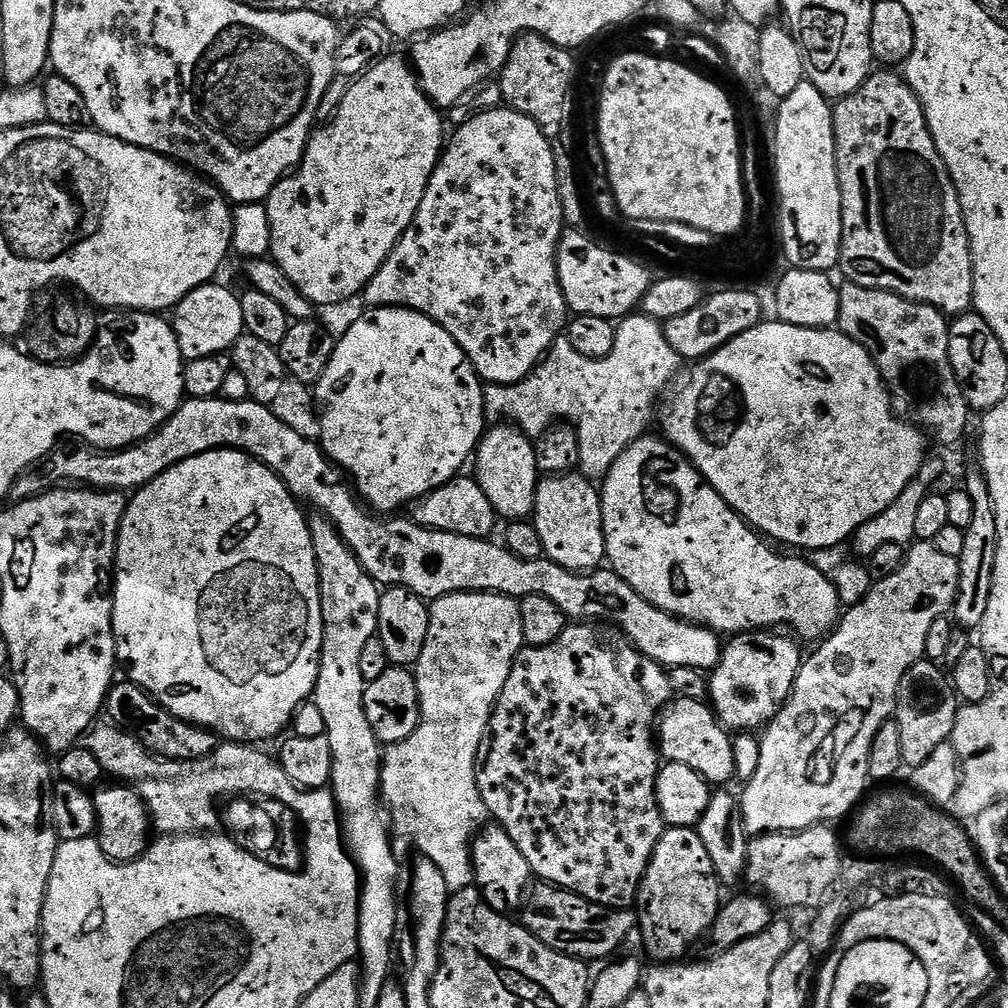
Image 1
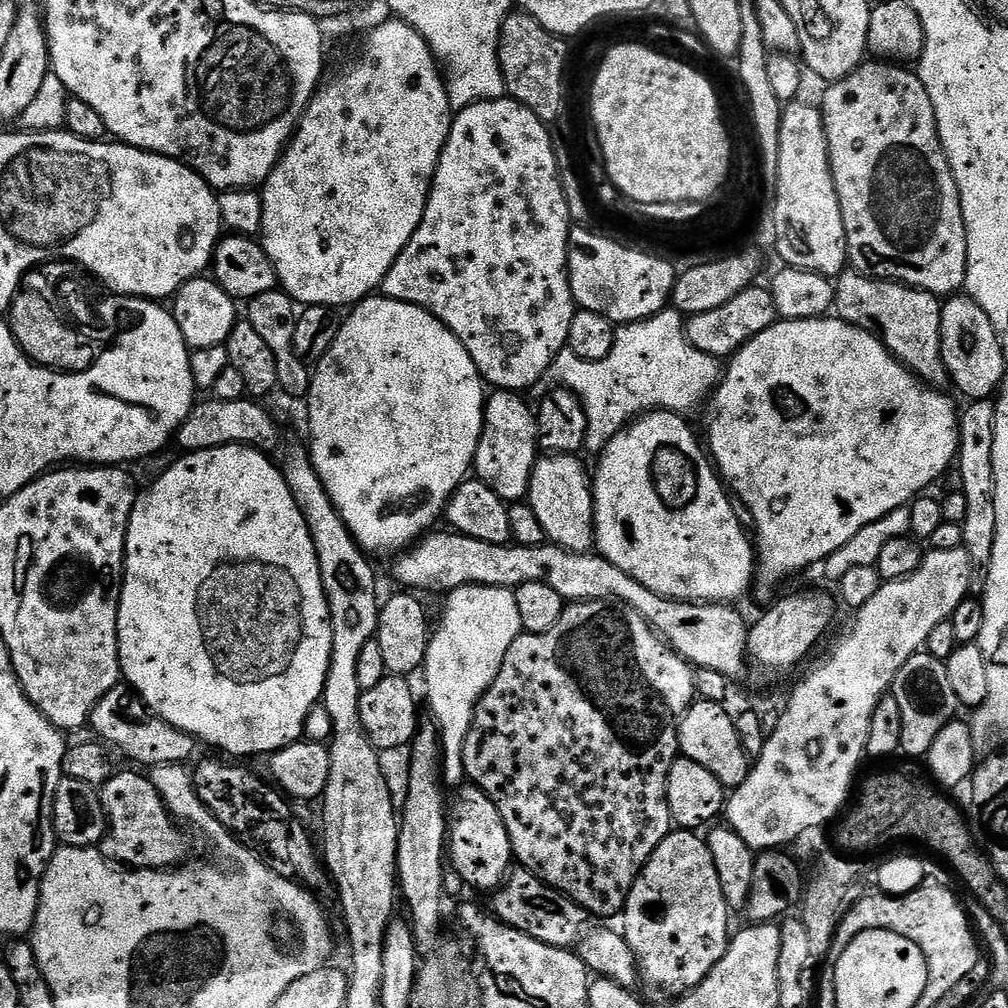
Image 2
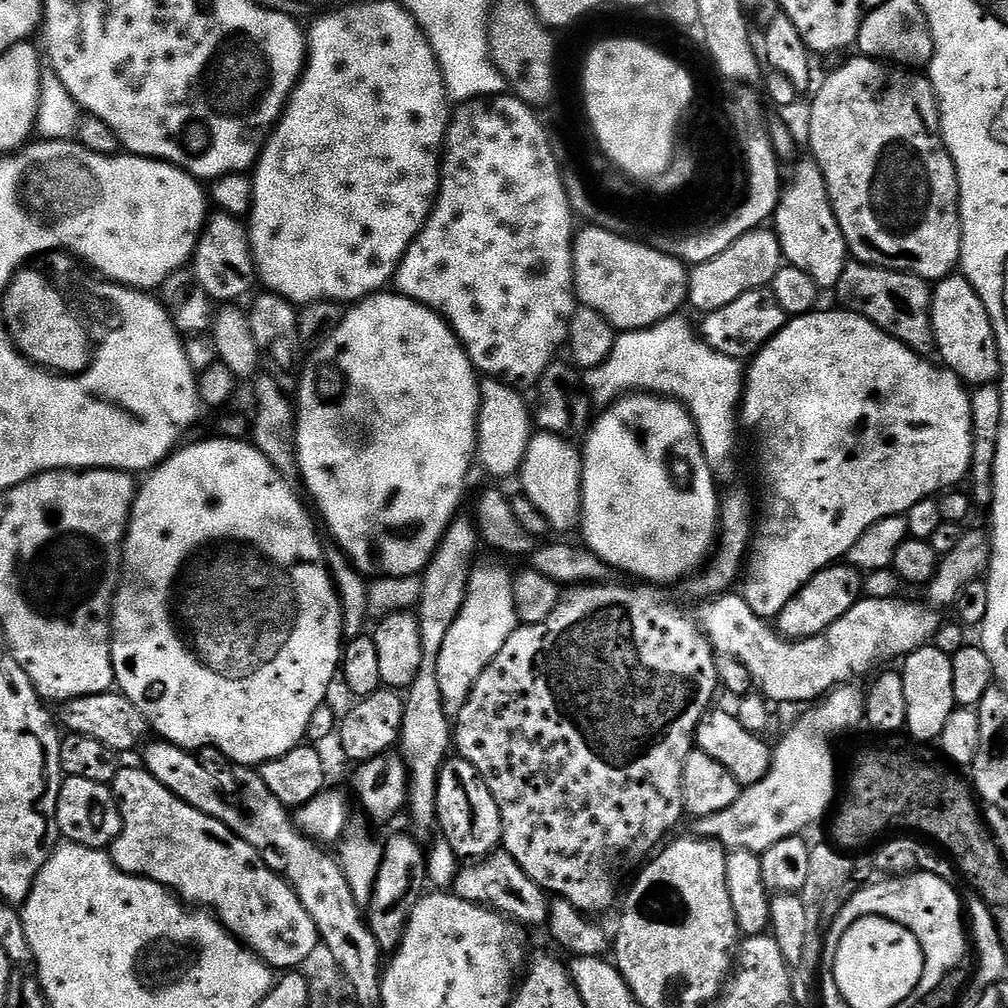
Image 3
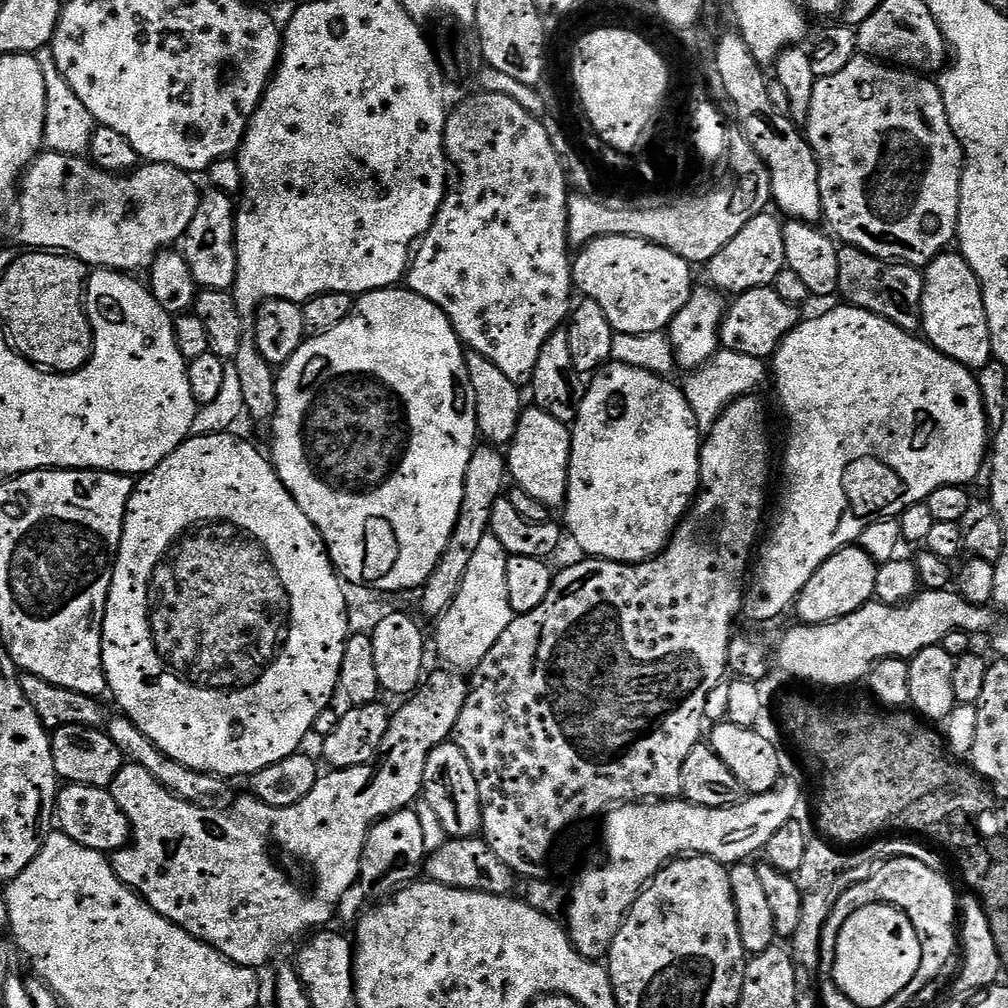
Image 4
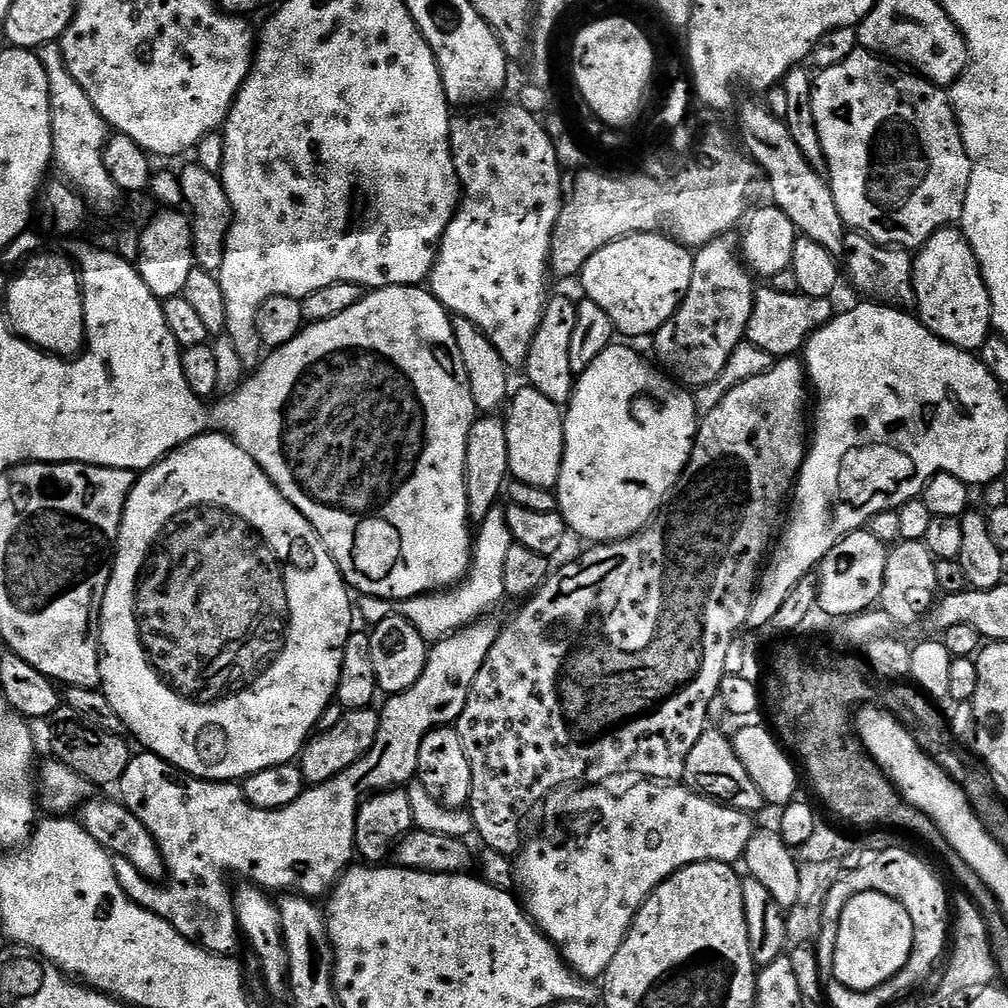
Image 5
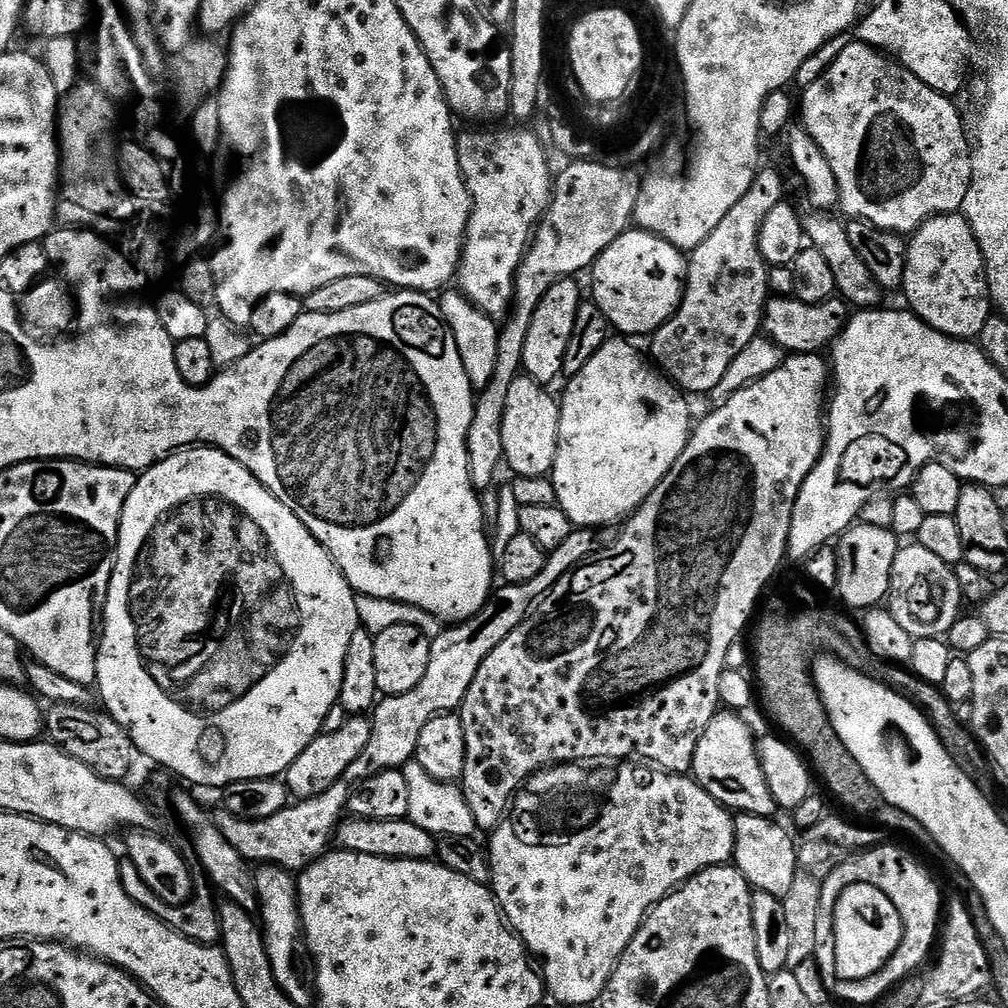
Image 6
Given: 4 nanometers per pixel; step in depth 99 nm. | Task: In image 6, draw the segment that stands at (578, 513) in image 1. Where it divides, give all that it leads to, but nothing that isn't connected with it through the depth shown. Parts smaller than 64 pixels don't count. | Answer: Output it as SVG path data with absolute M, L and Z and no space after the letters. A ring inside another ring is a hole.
M527 374L516 377L506 397L506 418L502 418L502 450L507 467L513 468L516 476L548 476L554 466L558 446L558 422L560 406L557 397L548 393L549 389Z

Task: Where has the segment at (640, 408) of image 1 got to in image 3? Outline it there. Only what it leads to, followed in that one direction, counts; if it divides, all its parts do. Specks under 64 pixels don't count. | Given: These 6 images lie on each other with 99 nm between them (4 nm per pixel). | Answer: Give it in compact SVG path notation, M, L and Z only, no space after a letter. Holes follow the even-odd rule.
M683 315L668 316L649 328L639 328L633 332L621 331L614 342L614 350L610 350L610 358L597 368L589 368L583 373L582 383L591 399L597 405L607 406L619 400L629 390L633 393L647 392L659 394L680 401L692 415L696 423L696 433L704 448L706 466L710 466L712 477L717 485L728 486L736 474L736 464L732 461L732 447L735 446L736 428L738 429L738 409L744 399L744 378L746 368L743 363L705 344L695 331L688 329Z

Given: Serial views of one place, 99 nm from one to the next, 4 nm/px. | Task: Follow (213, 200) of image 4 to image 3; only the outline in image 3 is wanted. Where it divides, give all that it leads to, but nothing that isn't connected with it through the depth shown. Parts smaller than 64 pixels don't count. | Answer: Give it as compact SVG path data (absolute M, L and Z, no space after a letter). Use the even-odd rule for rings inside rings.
M221 210L209 215L208 223L200 231L200 240L196 243L196 253L190 261L190 271L196 277L198 286L202 286L202 290L206 290L206 294L214 302L243 301L243 296L252 287L257 287L258 277L256 275L256 259L252 257L252 242L248 238L245 221L239 215L232 215Z

